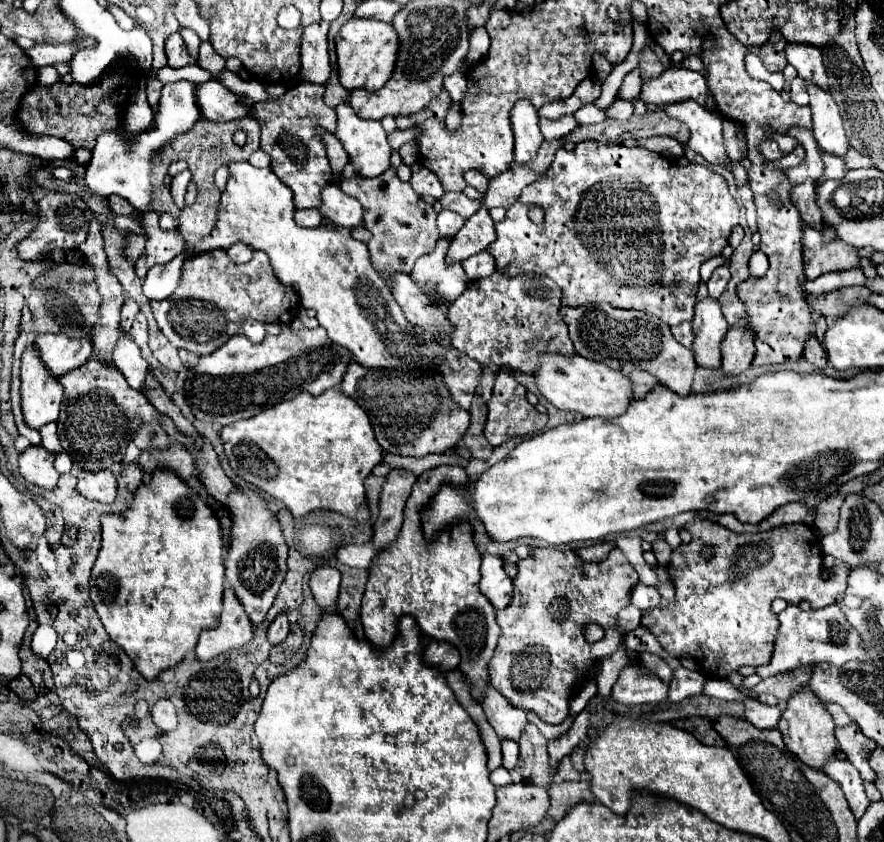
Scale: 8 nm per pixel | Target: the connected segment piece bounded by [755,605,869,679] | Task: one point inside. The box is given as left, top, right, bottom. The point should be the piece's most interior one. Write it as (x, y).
(823, 635)

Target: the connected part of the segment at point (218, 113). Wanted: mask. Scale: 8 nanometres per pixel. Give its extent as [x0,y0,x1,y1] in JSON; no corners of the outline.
[197,81,249,121]

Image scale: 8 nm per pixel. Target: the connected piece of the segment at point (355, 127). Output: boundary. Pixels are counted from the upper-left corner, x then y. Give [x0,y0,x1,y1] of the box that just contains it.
[337,103,391,177]

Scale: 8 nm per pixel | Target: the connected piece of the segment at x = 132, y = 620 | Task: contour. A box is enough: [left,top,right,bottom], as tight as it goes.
[91,469,225,679]

